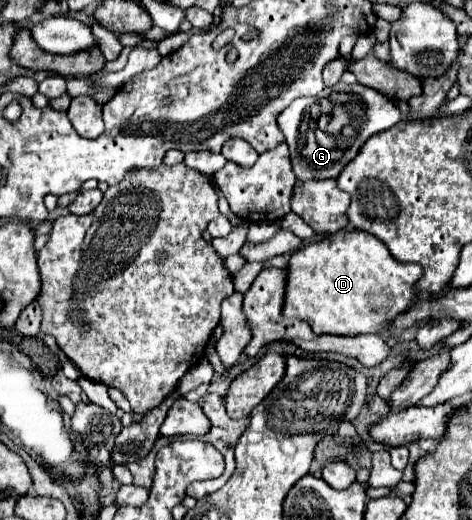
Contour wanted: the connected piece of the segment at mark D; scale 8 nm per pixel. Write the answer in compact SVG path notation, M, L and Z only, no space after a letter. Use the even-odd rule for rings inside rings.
M341 229L289 257L283 315L307 321L317 335L385 335L391 319L415 303L413 285L421 275L421 265L395 261L387 245L375 235Z

